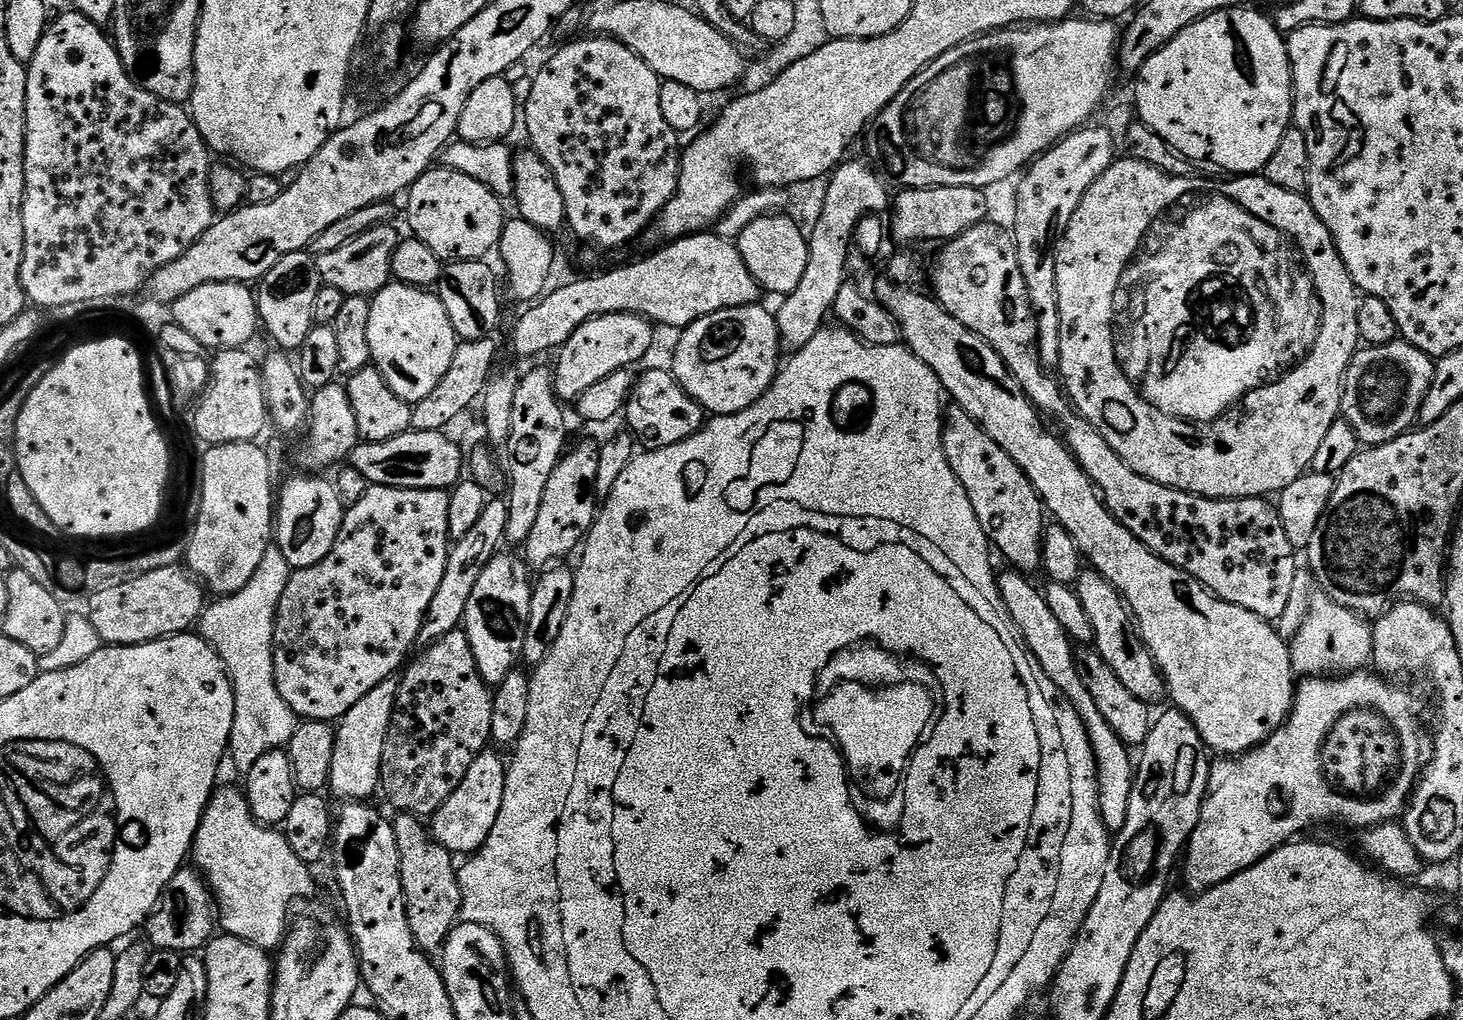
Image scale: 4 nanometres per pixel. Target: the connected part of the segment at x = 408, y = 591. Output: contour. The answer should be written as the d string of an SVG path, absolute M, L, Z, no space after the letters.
M373 484L366 490L366 494L362 494L362 498L357 504L351 505L351 507L345 511L344 521L340 527L340 533L334 542L334 546L330 550L330 554L326 554L326 558L322 558L322 562L318 562L314 566L310 566L309 568L297 568L293 571L290 582L286 582L286 590L280 595L280 605L276 611L276 629L274 630L274 646L272 649L274 650L274 678L276 679L276 685L278 686L278 694L282 694L282 698L286 698L290 710L294 710L301 721L339 721L340 717L348 713L350 706L354 706L354 702L358 702L358 698L366 698L366 694L370 694L370 690L374 690L374 686L378 686L378 682L393 679L393 677L405 667L406 661L409 659L408 651L414 646L417 647L420 639L420 628L424 625L424 615L426 614L426 610L430 606L431 600L434 599L434 594L438 590L438 586L442 583L442 574L446 574L446 562L448 561L448 553L450 551L450 537L447 524L447 518L450 513L450 502L451 498L449 493L438 488L391 488L390 486Z

